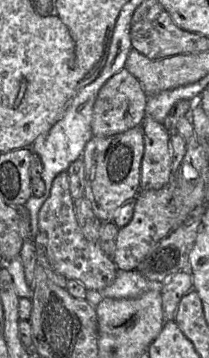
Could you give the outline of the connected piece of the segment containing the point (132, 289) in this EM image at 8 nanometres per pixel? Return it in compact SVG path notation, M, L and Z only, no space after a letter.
M137 270L118 271L112 284L103 290L87 290L85 299L96 307L104 298L132 299L152 290L159 289L159 284L153 284Z

